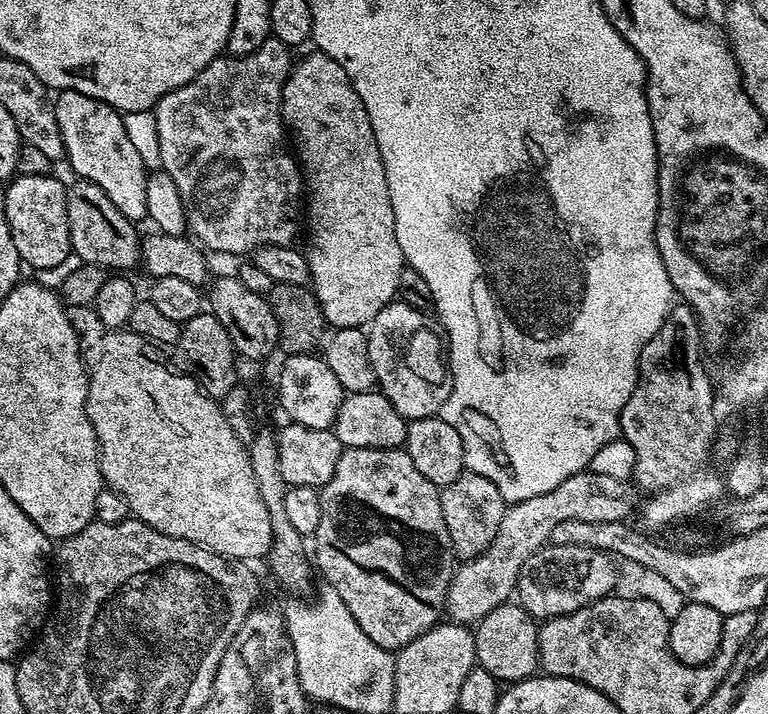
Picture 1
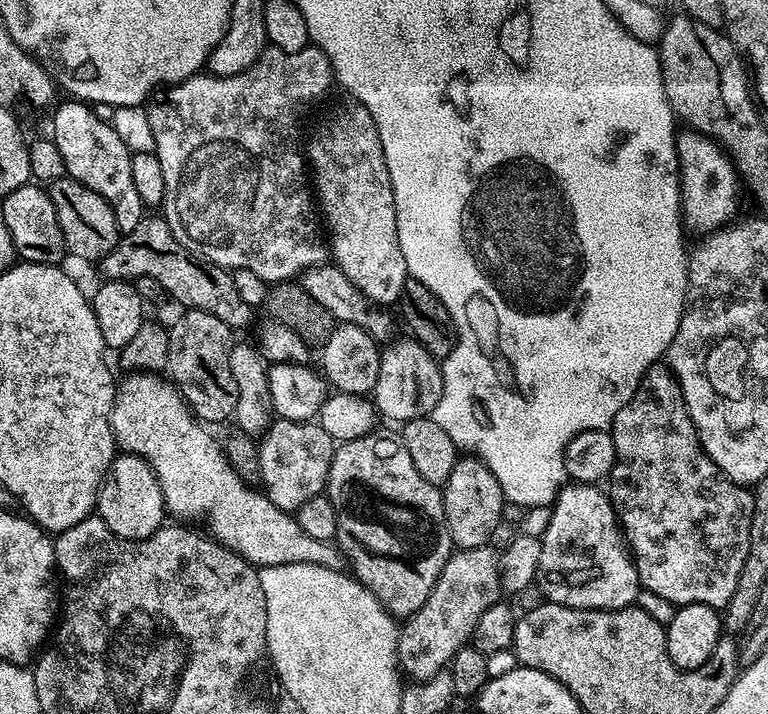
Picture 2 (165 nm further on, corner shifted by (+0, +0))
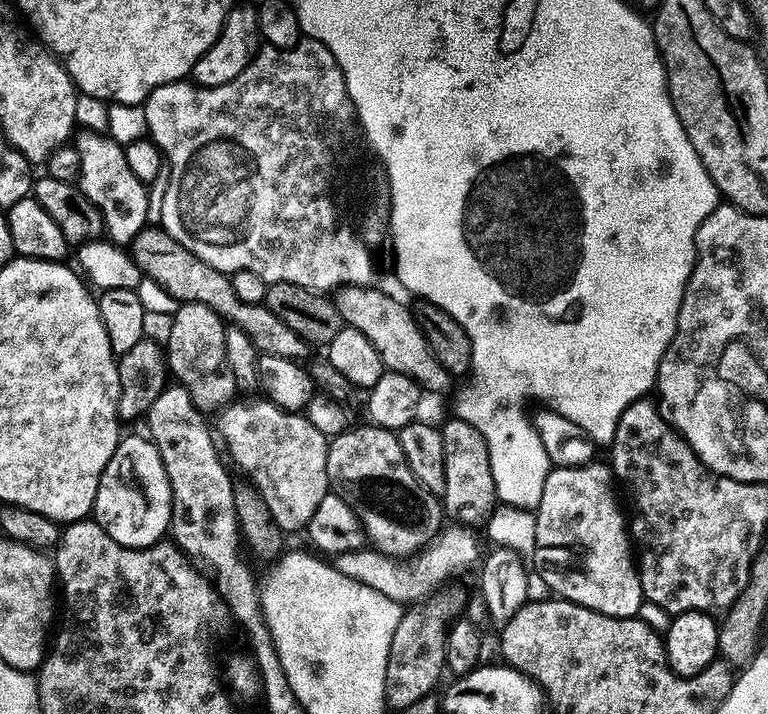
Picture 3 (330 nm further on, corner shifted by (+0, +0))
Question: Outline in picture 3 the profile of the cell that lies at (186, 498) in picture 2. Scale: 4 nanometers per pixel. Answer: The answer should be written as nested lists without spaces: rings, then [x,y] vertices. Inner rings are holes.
[[[453,523],[449,526],[441,527],[433,540],[428,541],[427,545],[420,549],[419,552],[407,557],[400,558],[387,556],[386,553],[377,550],[372,546],[365,546],[356,552],[343,552],[340,556],[335,557],[334,566],[342,574],[346,574],[346,578],[354,578],[354,582],[362,582],[366,586],[370,586],[370,590],[378,590],[378,594],[386,594],[386,598],[390,598],[394,602],[398,602],[402,606],[412,606],[417,602],[423,602],[433,594],[439,593],[440,588],[447,580],[452,580],[455,576],[460,576],[463,572],[468,572],[472,567],[475,569],[481,563],[482,551],[480,552],[480,540],[475,536],[471,527],[460,523]]]

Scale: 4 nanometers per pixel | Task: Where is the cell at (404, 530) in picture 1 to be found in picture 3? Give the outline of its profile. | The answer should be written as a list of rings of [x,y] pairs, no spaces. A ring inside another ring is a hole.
[[[352,426],[329,439],[328,482],[331,491],[352,507],[364,525],[367,539],[379,551],[387,556],[407,558],[433,540],[445,523],[442,500],[414,478],[395,431],[367,427]]]

